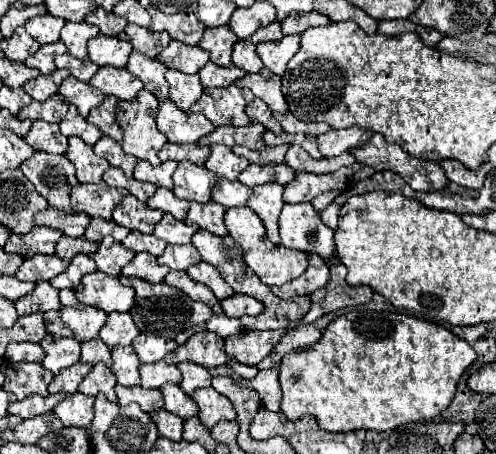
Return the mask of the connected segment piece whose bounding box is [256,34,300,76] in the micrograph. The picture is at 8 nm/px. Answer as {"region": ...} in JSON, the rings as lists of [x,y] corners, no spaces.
{"region":[[[294,34],[294,36],[284,36],[282,40],[276,42],[260,42],[256,46],[256,54],[260,56],[260,60],[268,70],[282,76],[288,60],[298,52],[298,48],[300,48],[300,36]]]}

